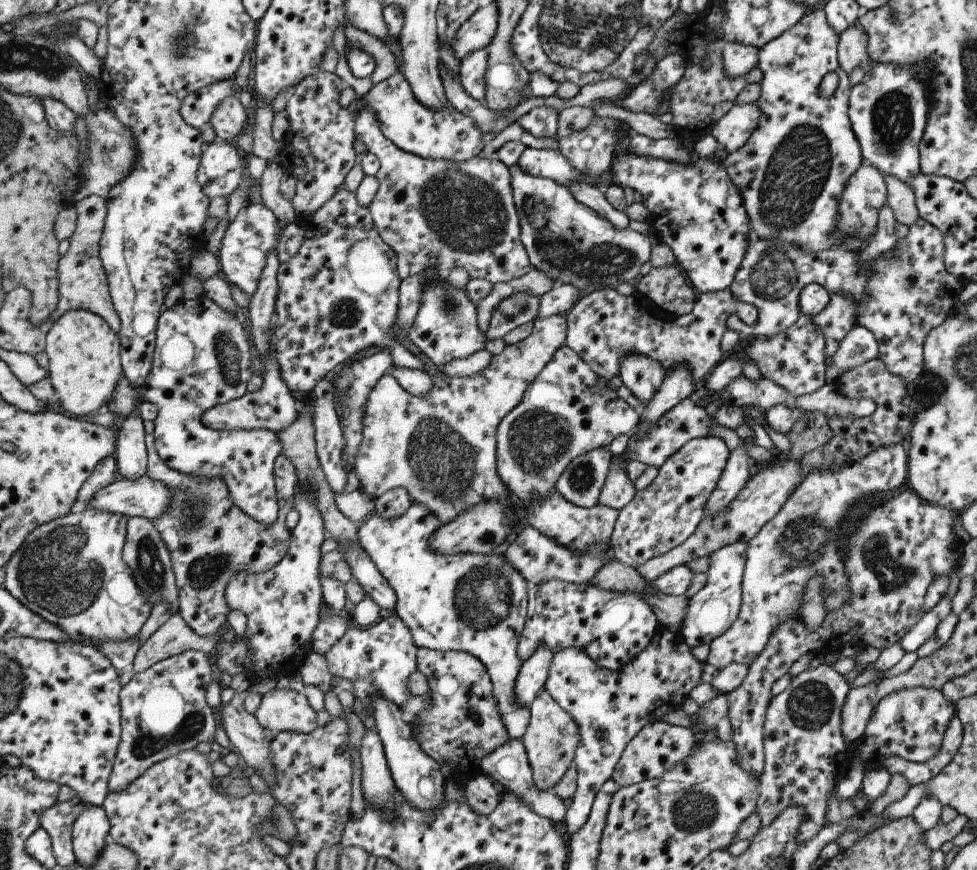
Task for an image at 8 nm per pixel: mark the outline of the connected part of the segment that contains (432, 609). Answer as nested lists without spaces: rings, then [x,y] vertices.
[[[411,503],[411,506],[405,510],[405,514],[391,520],[382,519],[374,513],[369,515],[358,525],[357,540],[359,546],[373,560],[375,568],[381,572],[385,582],[393,589],[394,614],[401,619],[411,633],[413,644],[416,647],[439,650],[439,652],[447,652],[447,650],[467,652],[477,658],[489,675],[491,696],[495,700],[507,738],[521,741],[529,722],[530,706],[515,704],[513,684],[521,666],[521,660],[517,658],[517,640],[525,622],[529,584],[511,564],[507,564],[503,555],[467,553],[439,556],[429,552],[427,538],[441,526],[443,524],[439,522],[435,514],[429,514],[429,510],[423,508],[421,504]]]

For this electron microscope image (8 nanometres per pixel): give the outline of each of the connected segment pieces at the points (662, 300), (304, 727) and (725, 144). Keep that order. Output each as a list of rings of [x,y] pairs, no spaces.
[[[676,264],[651,268],[644,276],[638,276],[632,285],[657,309],[673,317],[691,312],[698,295]]]
[[[274,688],[260,696],[255,720],[267,730],[309,734],[315,730],[316,712],[307,705],[304,694],[285,688]]]
[[[756,103],[734,104],[711,129],[710,135],[727,155],[747,142],[747,138],[759,122],[759,107]]]

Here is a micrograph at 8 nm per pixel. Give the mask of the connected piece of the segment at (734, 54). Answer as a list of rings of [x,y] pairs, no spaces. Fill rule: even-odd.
[[[724,42],[721,56],[723,74],[727,78],[739,78],[749,74],[751,68],[757,68],[757,49],[737,42]]]

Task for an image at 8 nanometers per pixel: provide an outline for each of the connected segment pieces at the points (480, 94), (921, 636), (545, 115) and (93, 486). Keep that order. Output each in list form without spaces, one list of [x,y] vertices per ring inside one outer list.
[[[487,49],[469,52],[463,60],[459,61],[458,78],[471,100],[483,103],[485,96],[484,74],[487,68]]]
[[[943,596],[937,604],[933,605],[924,616],[921,616],[921,620],[917,620],[909,630],[907,634],[898,642],[899,646],[906,653],[915,653],[915,650],[935,632],[937,624],[949,614],[951,610],[951,600],[953,598]]]
[[[537,106],[517,118],[517,124],[535,138],[556,138],[558,111],[547,106]]]
[[[105,456],[103,460],[97,462],[97,466],[93,468],[93,472],[89,474],[87,480],[81,484],[77,492],[77,496],[73,506],[71,506],[71,513],[83,512],[87,509],[87,504],[89,500],[93,498],[93,494],[97,494],[97,490],[105,488],[105,486],[113,483],[115,461],[113,456]]]

